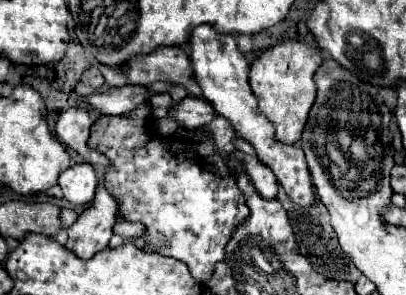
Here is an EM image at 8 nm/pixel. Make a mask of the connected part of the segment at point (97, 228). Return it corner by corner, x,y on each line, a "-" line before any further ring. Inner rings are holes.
99,184
95,200
81,216
69,226
69,240
65,244
67,250
77,254
83,260
93,258
97,252
107,248
109,238
113,236
113,224
117,218
115,198

